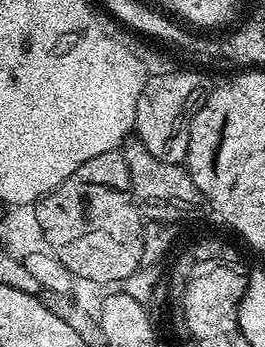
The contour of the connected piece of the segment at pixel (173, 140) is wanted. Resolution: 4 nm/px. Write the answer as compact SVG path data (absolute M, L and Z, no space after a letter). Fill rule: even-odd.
M171 70L168 74L152 73L137 100L134 133L157 156L157 160L182 163L187 156L191 120L208 93L207 78L195 70Z

